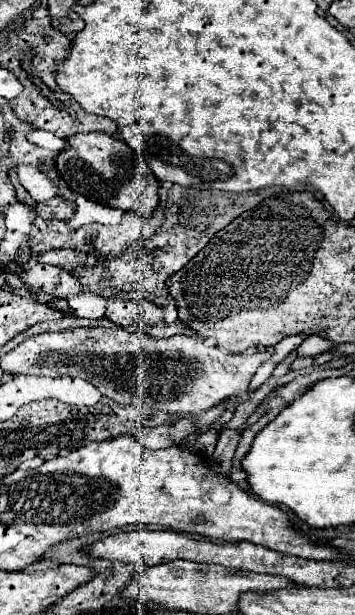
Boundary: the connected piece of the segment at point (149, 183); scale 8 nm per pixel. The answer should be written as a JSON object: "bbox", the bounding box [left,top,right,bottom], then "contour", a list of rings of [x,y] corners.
{"bbox":[57,132,159,218],"contour":[[[105,132],[69,136],[67,142],[69,148],[57,158],[57,172],[65,178],[73,192],[103,206],[137,212],[147,218],[153,216],[155,208],[159,206],[159,180],[131,146]]]}

